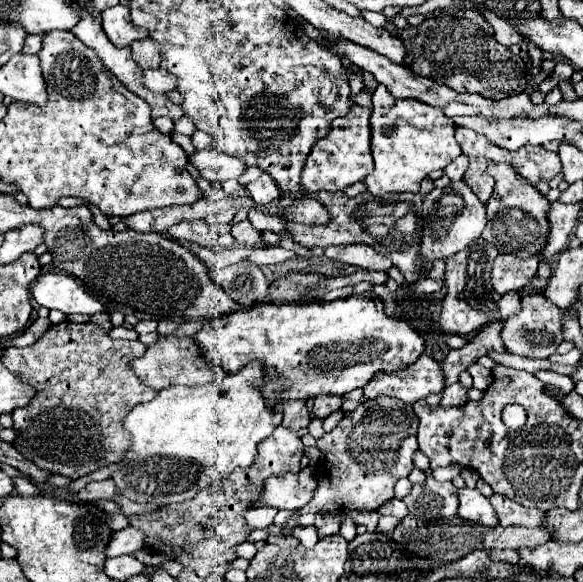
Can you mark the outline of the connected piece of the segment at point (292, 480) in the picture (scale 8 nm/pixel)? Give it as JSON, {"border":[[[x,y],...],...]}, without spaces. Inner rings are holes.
{"border":[[[306,466],[298,474],[288,472],[284,476],[266,478],[266,484],[258,494],[258,500],[252,506],[254,508],[272,506],[278,510],[298,510],[306,506],[316,486],[316,480],[312,474],[316,476],[316,470],[312,466]]]}

